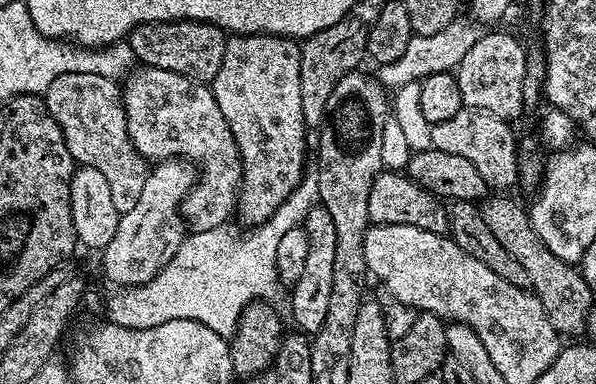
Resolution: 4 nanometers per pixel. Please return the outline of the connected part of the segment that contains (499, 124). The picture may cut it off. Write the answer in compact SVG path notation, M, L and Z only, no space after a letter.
M464 106L453 118L445 118L445 122L431 125L431 137L434 147L445 150L449 154L461 154L461 158L473 162L473 166L481 173L481 178L491 190L511 190L519 184L519 161L521 151L515 145L515 132L512 125L500 116L482 112L476 108Z

